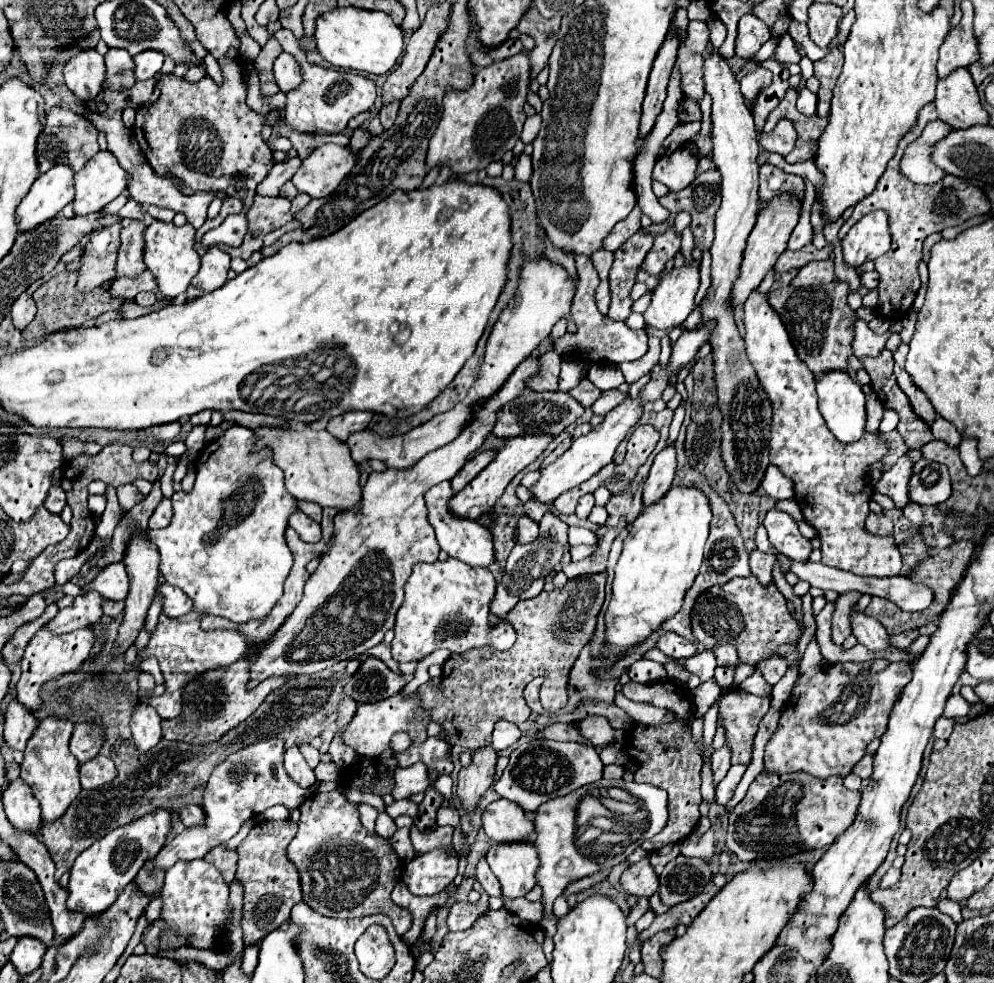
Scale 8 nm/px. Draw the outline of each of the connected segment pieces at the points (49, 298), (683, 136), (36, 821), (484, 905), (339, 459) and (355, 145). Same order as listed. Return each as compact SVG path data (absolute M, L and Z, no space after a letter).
M61 272L35 290L33 300L37 304L37 314L35 314L33 322L27 328L23 328L23 332L21 332L25 340L35 340L45 334L51 334L57 330L67 330L73 326L93 324L97 320L97 316L101 316L103 312L109 312L109 310L117 310L125 302L125 298L113 296L109 292L109 288L99 286L99 288L83 294L75 288L75 284L77 284L77 272Z
M701 122L679 124L679 126L665 138L665 142L663 142L663 146L661 146L661 150L659 150L657 156L661 158L661 156L669 156L669 154L673 154L675 148L681 148L691 136L695 136L695 134L699 132L699 128L701 128Z
M17 778L15 782L9 784L9 788L1 796L7 820L13 824L15 830L27 832L27 834L37 834L41 830L41 808L39 800L31 794L27 784Z
M476 879L473 884L473 889L480 892L480 898L475 902L475 904L469 904L469 902L457 902L453 904L449 916L447 916L447 926L449 930L467 930L473 926L473 922L483 916L487 910L489 910L489 896L483 890L482 886Z
M261 426L257 428L257 442L255 448L271 448L273 452L273 464L279 466L285 472L285 486L289 490L289 494L297 500L307 500L307 502L315 502L321 504L323 508L331 506L331 508L339 508L339 510L349 510L353 506L357 506L361 502L361 486L359 486L359 470L357 464L353 462L349 448L345 444L341 444L339 440L333 440L333 436L329 436L329 432L325 430L313 430L311 426L301 426L301 428L267 428Z
M355 129L349 147L351 150L361 150L369 143L370 135L366 131Z

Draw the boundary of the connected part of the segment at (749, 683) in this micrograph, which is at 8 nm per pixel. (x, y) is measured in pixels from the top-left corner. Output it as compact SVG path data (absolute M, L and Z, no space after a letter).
M759 668L747 680L743 680L739 688L745 690L745 692L749 692L749 694L755 694L755 696L767 696L771 692L771 686L765 682L763 674L759 672Z

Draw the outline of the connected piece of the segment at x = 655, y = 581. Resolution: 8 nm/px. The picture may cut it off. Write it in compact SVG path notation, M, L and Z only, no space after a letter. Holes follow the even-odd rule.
M663 448L655 456L643 484L643 506L649 508L633 522L623 542L623 552L615 566L613 598L605 612L605 666L613 666L613 662L623 658L633 646L647 640L665 620L673 618L681 610L685 592L693 586L699 572L709 534L711 508L703 492L683 486L671 488L675 466L675 448ZM663 496L665 500L661 500Z

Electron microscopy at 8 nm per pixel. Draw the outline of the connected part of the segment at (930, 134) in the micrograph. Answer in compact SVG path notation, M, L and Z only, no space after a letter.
M941 120L929 122L923 134L905 148L901 158L901 174L915 184L935 184L945 178L945 170L941 170L931 160L931 146L941 140L941 136L949 134L949 126Z

